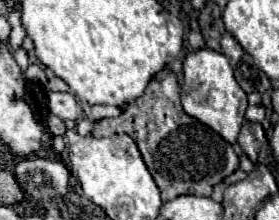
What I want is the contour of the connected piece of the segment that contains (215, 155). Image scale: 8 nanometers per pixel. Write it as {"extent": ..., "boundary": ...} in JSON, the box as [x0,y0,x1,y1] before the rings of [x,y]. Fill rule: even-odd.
{"extent":[92,72,240,202],"boundary":[[[168,72],[162,80],[152,80],[142,98],[126,106],[116,118],[104,118],[94,122],[92,130],[96,138],[122,132],[130,134],[136,140],[150,174],[162,192],[164,202],[182,194],[210,196],[214,184],[230,176],[240,164],[240,158],[232,144],[228,144],[212,128],[206,130],[202,122],[182,110],[180,84],[174,72]]]}

